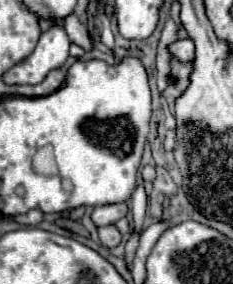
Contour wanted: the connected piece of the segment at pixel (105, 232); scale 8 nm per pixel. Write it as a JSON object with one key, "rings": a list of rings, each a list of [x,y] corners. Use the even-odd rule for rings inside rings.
{"rings":[[[105,225],[105,227],[99,227],[99,239],[105,247],[115,247],[121,243],[121,233],[117,231],[115,225]]]}

